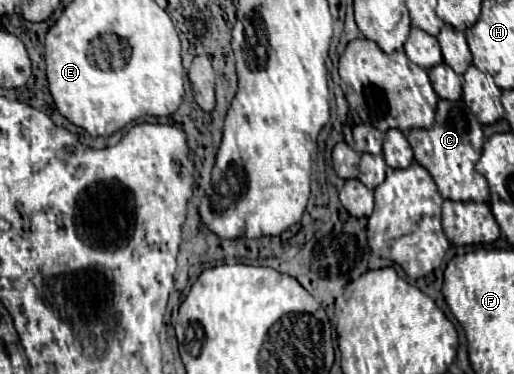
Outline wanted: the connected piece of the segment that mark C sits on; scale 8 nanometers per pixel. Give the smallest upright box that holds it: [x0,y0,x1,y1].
[408,101,490,201]

